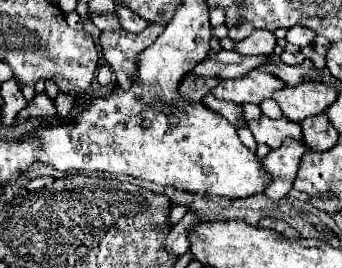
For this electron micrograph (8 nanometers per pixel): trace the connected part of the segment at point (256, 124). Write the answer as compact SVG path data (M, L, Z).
M261 115L257 121L249 121L247 125L249 125L255 141L257 143L265 143L271 149L277 149L283 143L283 139L287 139L287 137L303 139L301 125L299 123L291 123L291 121L283 119L283 117L269 119L269 117Z

